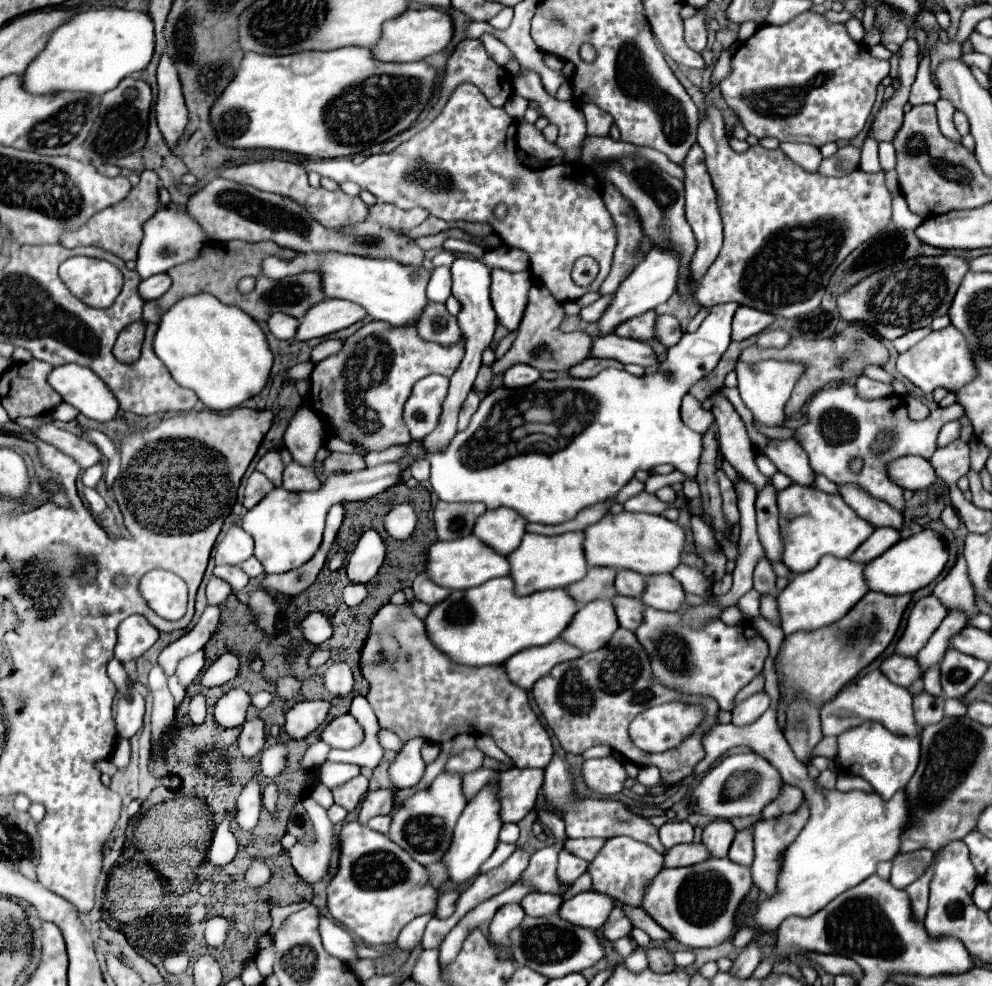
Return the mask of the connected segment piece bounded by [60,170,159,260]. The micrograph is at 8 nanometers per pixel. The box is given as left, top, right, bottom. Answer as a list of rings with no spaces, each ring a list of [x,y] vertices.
[[[145,170],[141,174],[141,182],[127,194],[125,200],[97,212],[87,224],[83,224],[83,228],[79,228],[79,235],[76,232],[65,232],[60,244],[68,249],[79,246],[101,246],[103,250],[119,256],[121,260],[135,260],[139,242],[143,238],[141,226],[145,220],[151,218],[151,214],[155,214],[155,210],[159,206],[157,188],[159,188],[159,176],[151,170]]]

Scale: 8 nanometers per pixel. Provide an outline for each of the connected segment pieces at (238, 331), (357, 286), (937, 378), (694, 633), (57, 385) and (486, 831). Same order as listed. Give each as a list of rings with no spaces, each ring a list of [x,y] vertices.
[[[211,294],[187,296],[179,300],[179,304],[171,306],[171,312],[167,312],[167,316],[163,316],[163,320],[159,322],[153,346],[155,354],[163,360],[175,382],[191,388],[209,410],[231,410],[241,406],[245,400],[257,396],[269,382],[275,360],[261,326],[241,308],[227,306]]]
[[[295,252],[291,260],[281,256],[265,256],[261,270],[269,280],[283,280],[303,272],[317,272],[321,276],[321,288],[327,298],[351,300],[363,306],[373,320],[385,320],[393,326],[407,326],[409,322],[417,322],[421,308],[427,304],[425,286],[429,282],[429,272],[425,268],[403,266],[395,260],[375,260],[339,252]]]
[[[947,326],[943,330],[933,330],[913,348],[899,354],[897,370],[923,392],[933,392],[939,386],[947,388],[949,392],[955,392],[963,384],[967,384],[975,378],[975,366],[973,366],[967,342],[965,342],[963,334],[959,330],[955,330],[953,326]]]
[[[683,604],[675,612],[661,612],[647,606],[635,636],[649,654],[657,682],[681,694],[709,696],[717,700],[721,710],[731,710],[735,694],[763,672],[769,646],[749,622],[727,626],[717,618],[709,620],[703,628],[689,628],[683,624],[687,608],[689,604]]]
[[[57,366],[49,376],[49,384],[61,394],[63,402],[75,406],[83,416],[91,420],[109,422],[119,412],[115,394],[109,392],[107,384],[85,366]]]
[[[489,784],[487,788],[483,788],[465,806],[463,814],[457,820],[457,826],[455,826],[455,832],[453,832],[453,842],[441,858],[441,864],[447,868],[447,882],[453,888],[459,888],[461,884],[471,882],[479,874],[481,864],[493,854],[493,850],[497,846],[497,836],[499,836],[499,830],[501,830],[503,822],[499,820],[499,802],[497,802],[495,790],[497,790],[495,784]]]

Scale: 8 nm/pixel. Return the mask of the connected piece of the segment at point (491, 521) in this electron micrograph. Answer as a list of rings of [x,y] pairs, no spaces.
[[[511,508],[487,510],[483,516],[477,518],[473,536],[499,554],[507,556],[519,546],[525,534],[525,524],[527,522]]]

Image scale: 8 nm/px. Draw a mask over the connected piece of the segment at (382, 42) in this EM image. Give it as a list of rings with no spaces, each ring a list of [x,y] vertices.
[[[423,8],[423,10],[405,10],[397,18],[391,18],[383,24],[379,42],[371,48],[375,60],[381,62],[415,62],[423,60],[429,54],[443,50],[453,34],[451,18],[437,10],[437,8]]]

